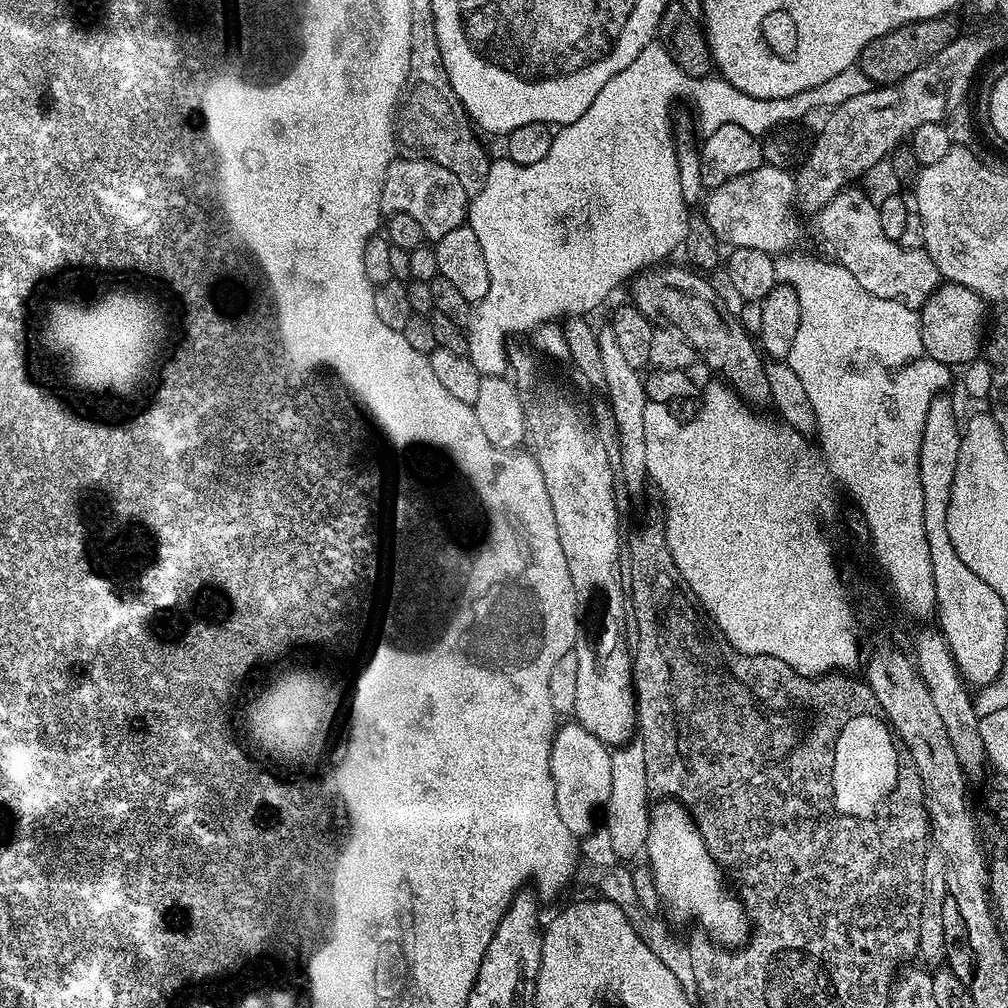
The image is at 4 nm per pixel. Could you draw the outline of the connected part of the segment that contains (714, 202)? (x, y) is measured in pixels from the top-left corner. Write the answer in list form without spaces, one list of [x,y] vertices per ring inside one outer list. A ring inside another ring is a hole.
[[[763,163],[760,167],[746,174],[738,174],[738,178],[730,178],[730,182],[722,182],[722,186],[711,189],[702,204],[702,214],[710,222],[710,230],[719,238],[721,245],[732,248],[749,248],[779,254],[788,252],[800,240],[800,220],[796,203],[796,177],[787,167],[776,167]]]

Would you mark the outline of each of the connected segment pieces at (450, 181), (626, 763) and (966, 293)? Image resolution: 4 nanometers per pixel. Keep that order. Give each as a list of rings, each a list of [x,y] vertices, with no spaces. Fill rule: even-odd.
[[[419,158],[393,159],[386,170],[386,178],[380,195],[381,213],[393,216],[401,212],[410,214],[410,218],[418,218],[425,237],[439,238],[450,234],[450,230],[461,227],[470,211],[470,194],[458,182],[458,178],[446,166],[438,166],[438,162]]]
[[[636,736],[613,751],[610,798],[604,807],[604,830],[610,836],[617,859],[621,861],[630,860],[638,855],[641,857],[647,849],[651,816],[648,800],[650,801],[650,793],[646,786],[645,746],[640,737]]]
[[[941,283],[926,305],[926,326],[922,327],[922,346],[926,354],[941,366],[971,364],[981,355],[982,341],[986,336],[984,308],[986,301],[974,294],[974,290],[961,284]]]

